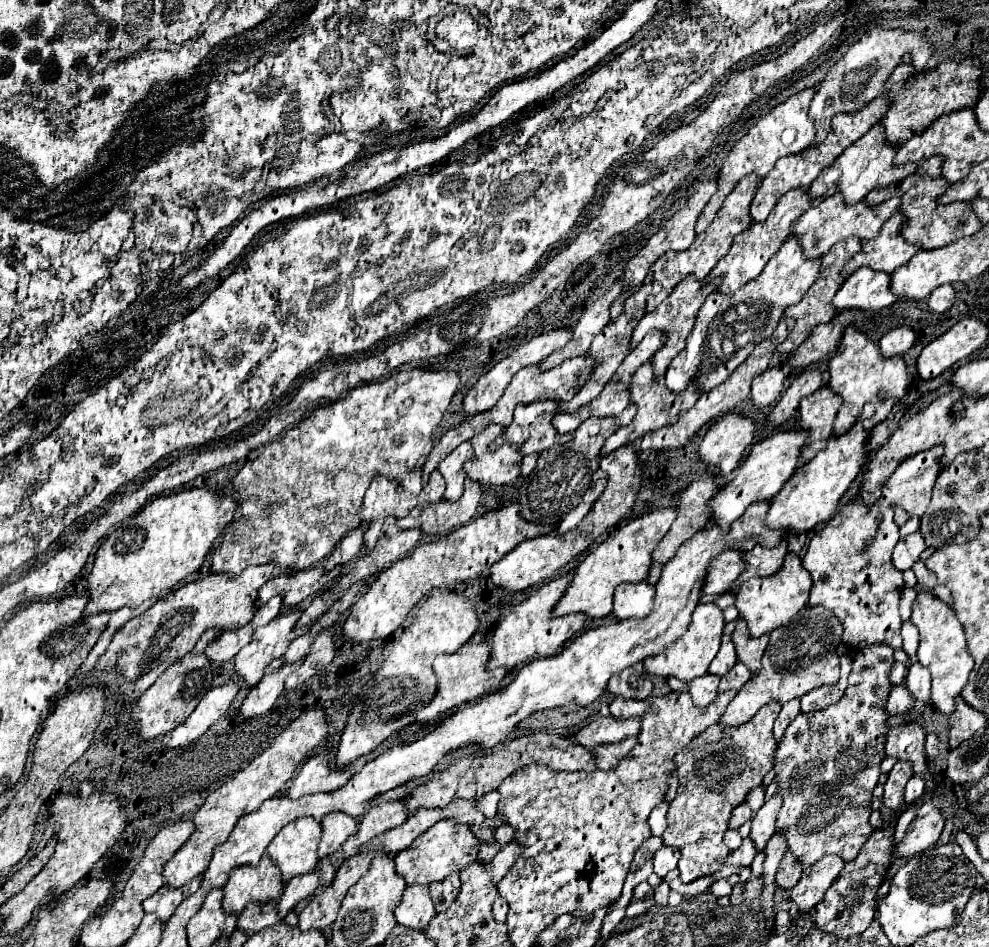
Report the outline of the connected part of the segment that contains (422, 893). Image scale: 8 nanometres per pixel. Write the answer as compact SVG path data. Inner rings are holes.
M407 886L401 904L395 908L397 922L415 930L425 930L435 914L427 886Z

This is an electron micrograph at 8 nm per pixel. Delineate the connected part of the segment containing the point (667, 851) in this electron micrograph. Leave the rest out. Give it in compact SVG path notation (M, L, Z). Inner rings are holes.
M661 848L659 852L655 852L653 856L653 864L655 864L655 874L665 878L669 870L675 870L677 868L677 860L679 860L679 850L675 848Z

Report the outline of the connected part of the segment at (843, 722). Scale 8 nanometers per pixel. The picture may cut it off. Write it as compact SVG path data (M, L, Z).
M875 644L859 650L853 656L849 686L843 698L821 712L799 714L777 744L775 772L779 778L779 790L783 792L783 806L777 816L777 830L785 832L789 850L803 866L813 864L823 854L837 854L845 862L851 862L873 832L867 820L871 814L871 790L879 780L879 764L885 756L883 746L887 736L887 712L883 710L883 700L887 698L891 686L887 678L891 664L893 650L887 644Z

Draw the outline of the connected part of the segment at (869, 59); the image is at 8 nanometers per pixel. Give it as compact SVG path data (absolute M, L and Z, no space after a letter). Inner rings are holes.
M873 28L867 36L863 36L857 44L853 44L843 58L839 58L833 68L827 72L825 80L817 86L815 96L809 106L809 114L815 124L815 144L823 142L829 128L831 118L837 114L851 114L865 108L873 98L877 98L883 90L883 82L891 74L891 70L899 64L903 54L911 54L911 64L915 70L923 70L927 60L933 56L929 42L923 38L923 32L907 32L907 30L883 30Z

